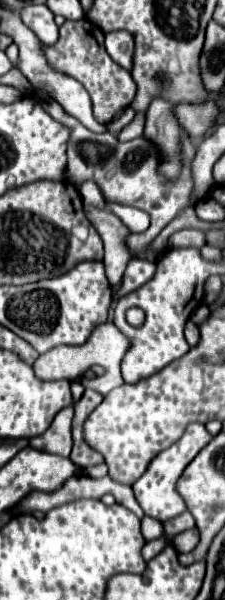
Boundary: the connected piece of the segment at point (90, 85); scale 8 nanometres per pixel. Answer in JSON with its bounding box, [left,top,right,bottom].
[42,18,136,124]

